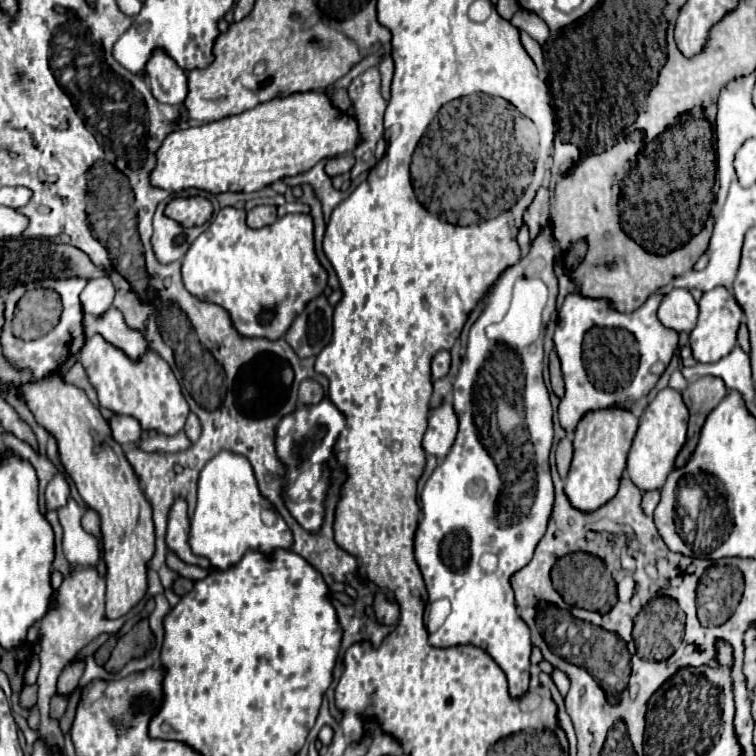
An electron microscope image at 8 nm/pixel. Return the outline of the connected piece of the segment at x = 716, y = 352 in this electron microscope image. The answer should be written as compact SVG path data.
M717 286L709 292L705 292L699 300L699 320L695 330L689 334L689 344L693 350L693 358L697 362L717 362L723 356L727 356L733 346L737 344L737 330L741 326L741 318L743 318L743 308L739 306L739 302L735 300L733 292Z

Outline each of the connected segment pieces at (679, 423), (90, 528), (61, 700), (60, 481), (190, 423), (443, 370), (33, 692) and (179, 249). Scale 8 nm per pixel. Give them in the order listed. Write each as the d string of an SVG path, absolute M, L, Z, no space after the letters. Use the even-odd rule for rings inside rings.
M663 388L655 396L655 400L645 408L643 420L637 428L631 450L627 454L627 474L639 490L643 492L659 490L665 484L675 466L675 458L685 442L687 420L689 420L689 412L681 400L681 394L673 388Z
M87 510L85 514L83 514L83 528L89 532L89 534L93 534L93 536L97 536L97 538L101 538L101 528L99 528L99 514L95 512L95 510Z
M55 694L51 698L51 716L53 718L61 718L65 708L67 708L67 696L65 694Z
M57 472L53 476L53 480L47 484L45 498L47 498L47 508L49 510L57 510L57 508L67 504L67 500L69 500L69 484L67 484L67 480L65 480L65 476L61 472Z
M189 414L187 424L185 424L185 434L187 434L187 438L189 438L191 442L195 442L195 440L199 438L199 434L201 434L201 422L197 420L195 414Z
M441 350L433 356L433 362L431 362L431 372L433 372L433 380L439 380L443 376L447 376L449 372L449 364L451 364L451 356L447 350Z
M23 686L21 694L19 694L19 704L23 708L31 708L37 700L37 686Z
M161 204L155 212L153 218L153 250L157 254L157 258L163 264L181 260L185 256L185 252L189 250L189 246L193 244L193 240L207 228L207 224L199 226L199 228L183 228L179 222L175 222L173 218L165 216L165 206Z

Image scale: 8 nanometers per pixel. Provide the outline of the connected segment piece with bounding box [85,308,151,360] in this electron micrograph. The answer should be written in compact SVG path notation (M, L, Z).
M109 308L109 312L101 316L101 320L85 316L85 338L93 334L101 334L109 344L123 350L131 360L139 360L149 350L151 344L141 330L133 330L125 324L125 318L117 308Z

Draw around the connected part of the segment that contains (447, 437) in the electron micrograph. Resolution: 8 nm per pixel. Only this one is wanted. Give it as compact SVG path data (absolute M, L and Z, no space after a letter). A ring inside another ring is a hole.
M443 400L437 408L429 412L423 448L437 460L443 460L445 452L449 452L449 448L453 446L455 436L457 436L457 416L453 412L453 406Z

